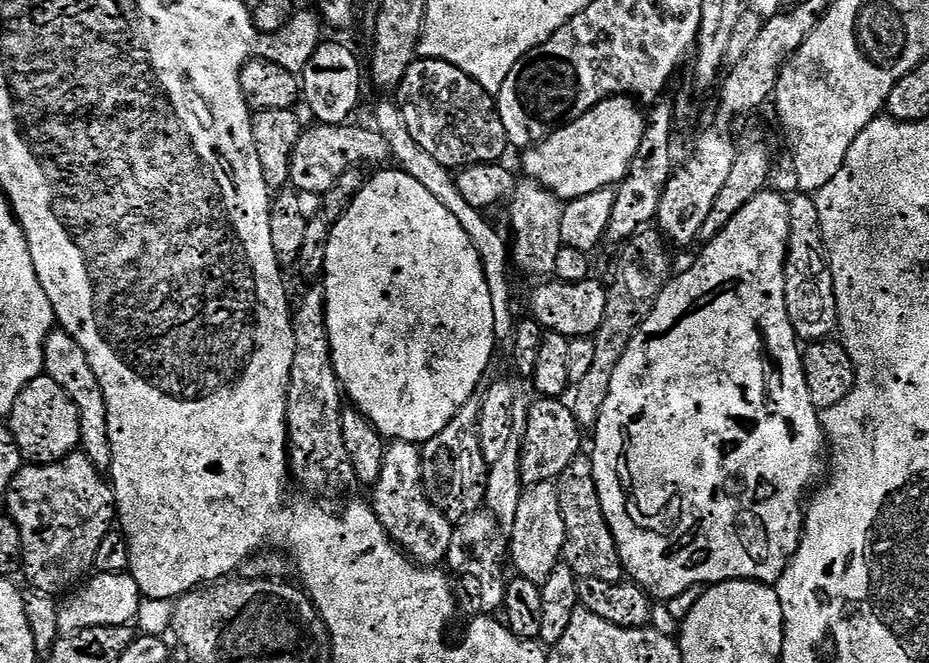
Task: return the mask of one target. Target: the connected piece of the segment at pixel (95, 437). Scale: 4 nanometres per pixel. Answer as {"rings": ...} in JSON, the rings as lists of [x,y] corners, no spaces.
{"rings":[[[53,330],[44,339],[44,372],[61,387],[71,400],[77,415],[80,416],[80,448],[93,469],[104,470],[112,467],[112,447],[108,437],[108,407],[104,401],[104,389],[100,387],[98,378],[78,342],[69,332]]]}

